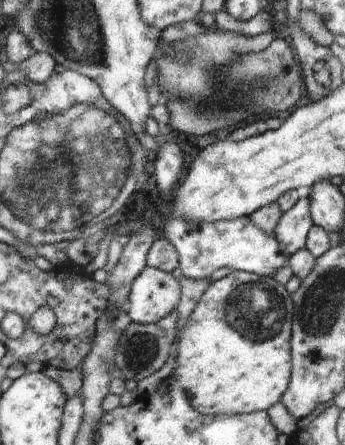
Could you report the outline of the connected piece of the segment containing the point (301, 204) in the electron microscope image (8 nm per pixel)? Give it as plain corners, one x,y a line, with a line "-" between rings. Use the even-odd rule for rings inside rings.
311,187
298,189
298,202
291,210
282,214
273,231
288,257
298,252
300,248
305,248
307,236
314,226
310,216
310,192

